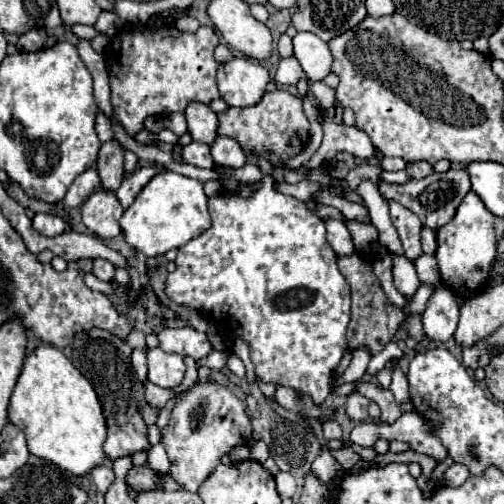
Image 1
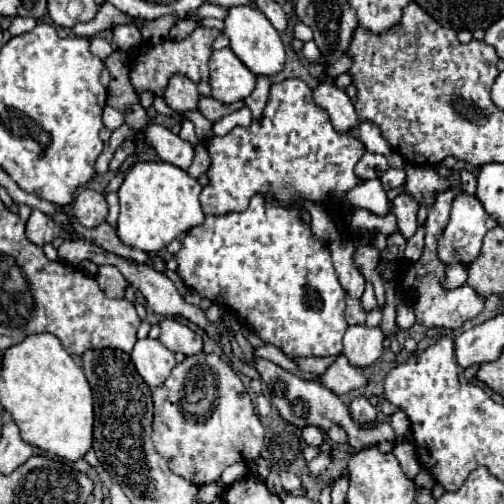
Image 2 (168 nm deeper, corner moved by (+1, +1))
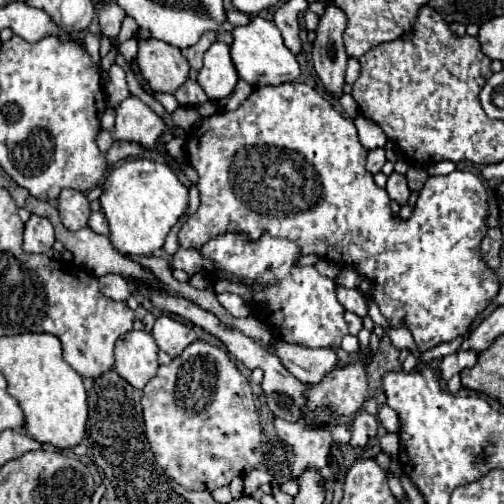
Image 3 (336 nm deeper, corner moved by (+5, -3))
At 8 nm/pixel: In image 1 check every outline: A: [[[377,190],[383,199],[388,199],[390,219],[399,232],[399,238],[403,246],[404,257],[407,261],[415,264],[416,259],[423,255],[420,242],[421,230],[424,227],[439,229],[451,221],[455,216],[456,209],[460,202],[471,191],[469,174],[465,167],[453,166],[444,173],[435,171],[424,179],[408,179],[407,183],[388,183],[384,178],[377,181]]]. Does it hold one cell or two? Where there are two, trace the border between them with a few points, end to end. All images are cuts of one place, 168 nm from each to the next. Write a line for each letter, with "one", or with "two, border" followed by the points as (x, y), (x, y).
A: two, border (389, 200), (396, 200), (406, 206), (424, 226)

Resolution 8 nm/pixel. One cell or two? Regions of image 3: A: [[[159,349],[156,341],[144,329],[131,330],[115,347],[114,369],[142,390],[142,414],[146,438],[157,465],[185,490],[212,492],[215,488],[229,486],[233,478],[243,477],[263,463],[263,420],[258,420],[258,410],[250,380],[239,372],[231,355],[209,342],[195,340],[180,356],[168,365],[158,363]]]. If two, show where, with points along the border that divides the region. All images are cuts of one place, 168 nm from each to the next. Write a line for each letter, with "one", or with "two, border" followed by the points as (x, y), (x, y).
A: two, border (161, 365), (152, 378), (142, 390)

